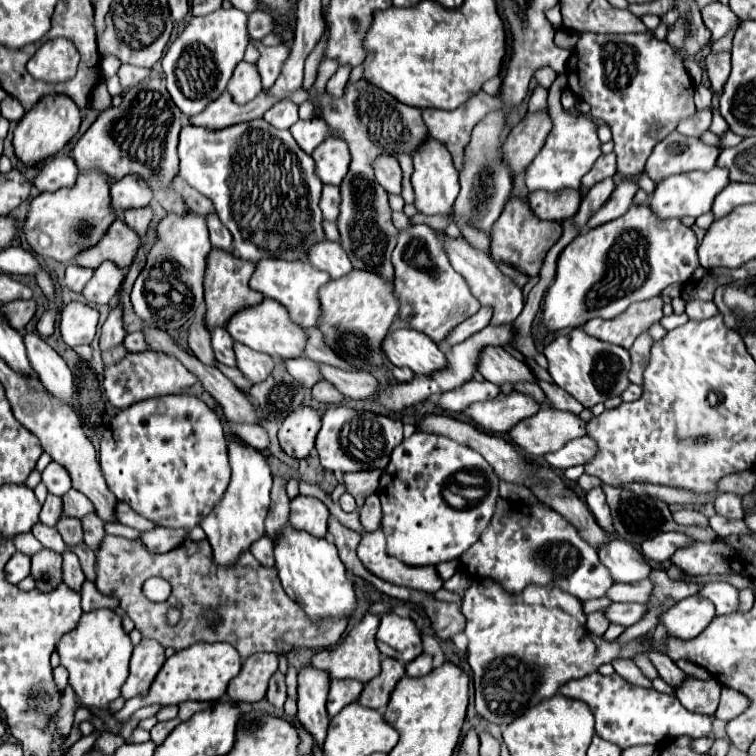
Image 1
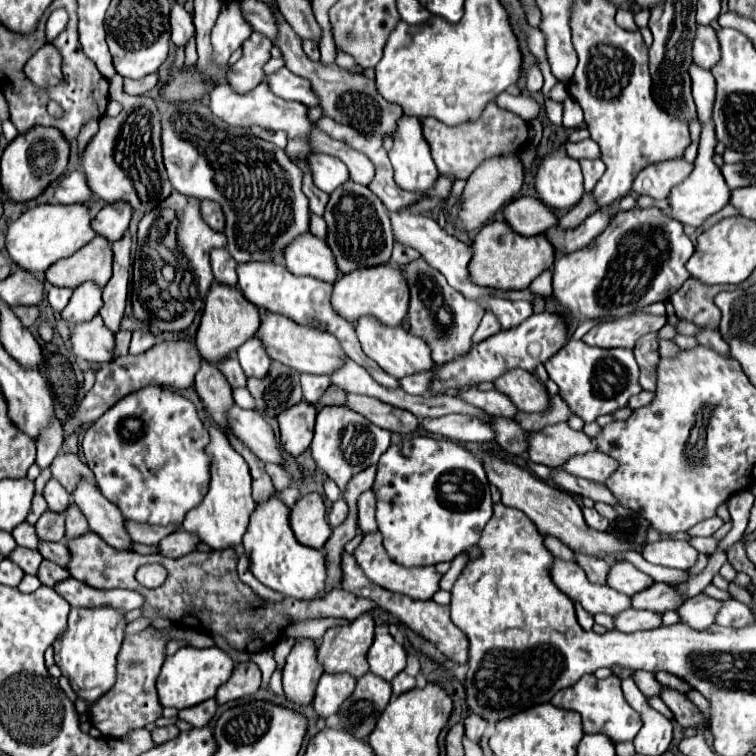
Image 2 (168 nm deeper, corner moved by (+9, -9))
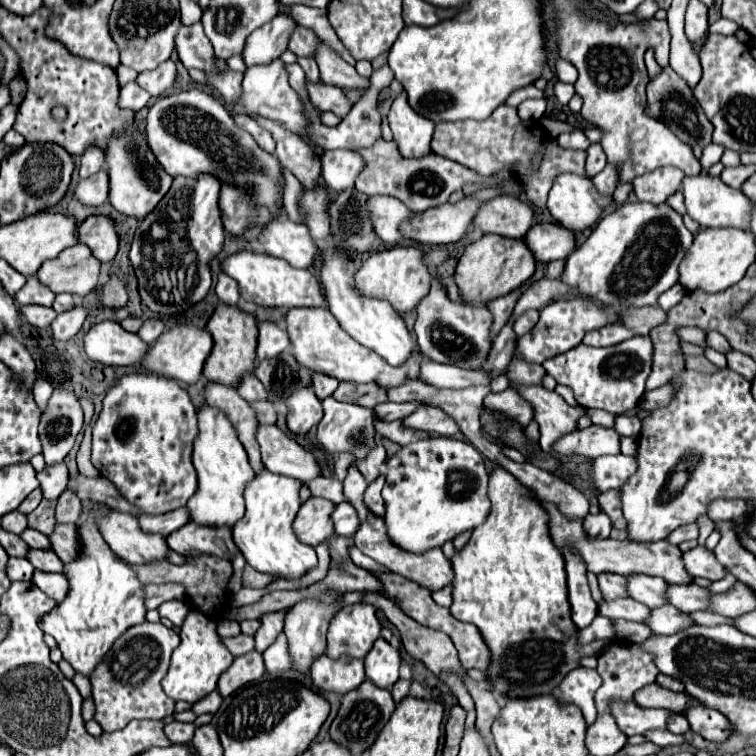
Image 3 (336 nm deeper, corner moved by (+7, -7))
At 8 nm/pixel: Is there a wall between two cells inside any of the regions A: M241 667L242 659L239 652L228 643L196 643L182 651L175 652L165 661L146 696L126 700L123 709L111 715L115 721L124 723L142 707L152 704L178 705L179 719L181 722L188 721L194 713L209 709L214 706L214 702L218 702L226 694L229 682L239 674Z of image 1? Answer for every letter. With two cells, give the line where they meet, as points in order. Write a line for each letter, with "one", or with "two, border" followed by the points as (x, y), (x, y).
A: two, border (213, 702), (186, 700), (177, 704)

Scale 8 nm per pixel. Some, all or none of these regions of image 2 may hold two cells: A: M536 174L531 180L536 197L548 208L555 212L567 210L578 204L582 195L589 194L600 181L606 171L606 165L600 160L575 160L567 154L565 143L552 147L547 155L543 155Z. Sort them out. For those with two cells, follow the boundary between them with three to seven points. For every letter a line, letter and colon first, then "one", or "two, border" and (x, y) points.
A: two, border (579, 160), (582, 174), (582, 190), (585, 193)

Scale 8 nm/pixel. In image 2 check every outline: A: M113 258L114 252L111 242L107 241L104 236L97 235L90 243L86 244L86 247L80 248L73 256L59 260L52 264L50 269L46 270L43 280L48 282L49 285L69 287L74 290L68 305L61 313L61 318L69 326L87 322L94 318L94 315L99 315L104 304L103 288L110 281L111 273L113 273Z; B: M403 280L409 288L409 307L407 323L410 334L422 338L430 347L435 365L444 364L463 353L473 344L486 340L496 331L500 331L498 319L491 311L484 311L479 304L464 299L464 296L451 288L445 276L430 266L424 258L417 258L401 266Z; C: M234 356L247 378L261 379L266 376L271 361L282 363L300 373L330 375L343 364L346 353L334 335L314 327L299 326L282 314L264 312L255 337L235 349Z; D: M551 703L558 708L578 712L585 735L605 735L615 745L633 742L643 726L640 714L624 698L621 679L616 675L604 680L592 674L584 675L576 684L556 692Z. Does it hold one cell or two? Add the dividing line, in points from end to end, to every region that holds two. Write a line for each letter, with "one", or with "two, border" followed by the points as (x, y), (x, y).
A: two, border (73, 288), (87, 280), (95, 281), (102, 288)
B: two, border (485, 311), (470, 338), (473, 343)
C: two, border (255, 337), (263, 348), (271, 360)
D: one

